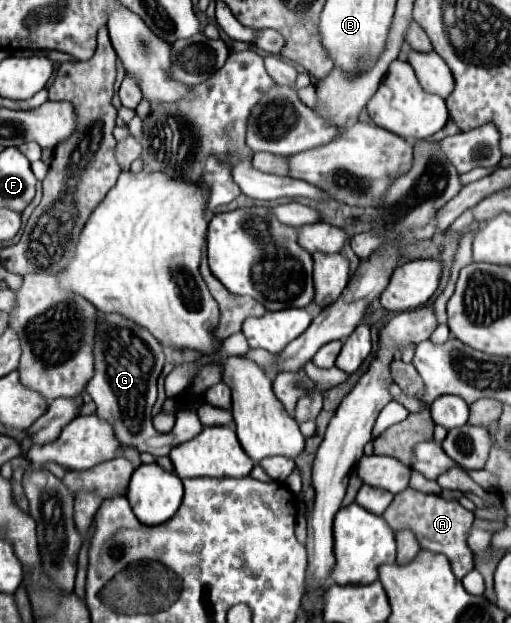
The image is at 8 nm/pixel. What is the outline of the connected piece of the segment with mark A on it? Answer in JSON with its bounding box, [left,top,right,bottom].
[382,488,474,578]

